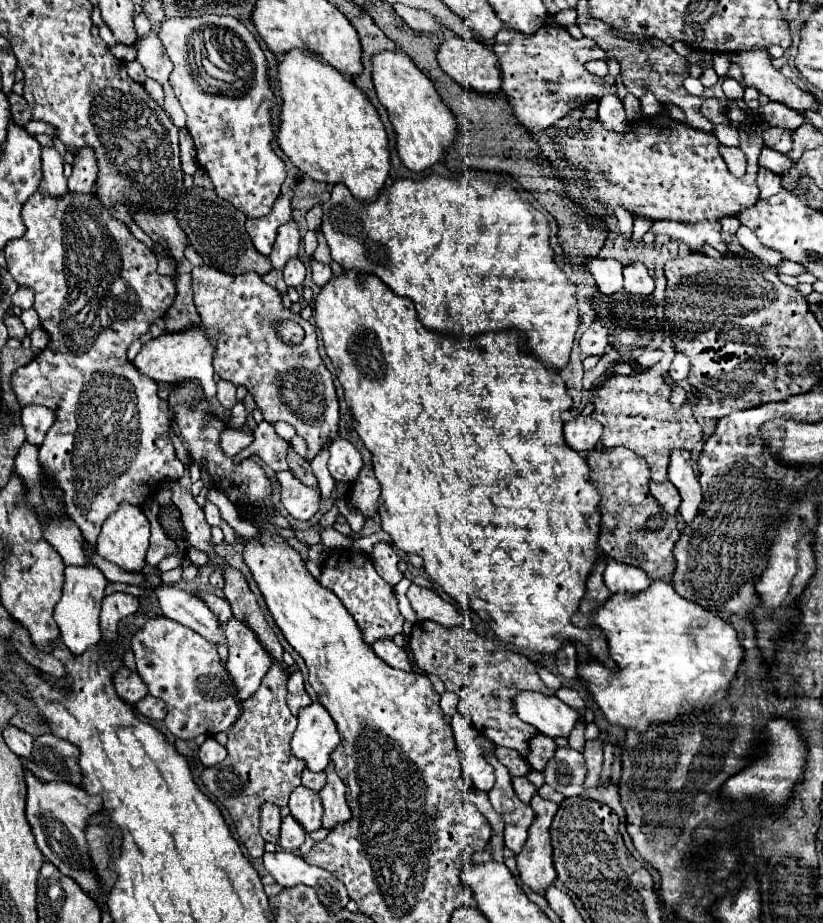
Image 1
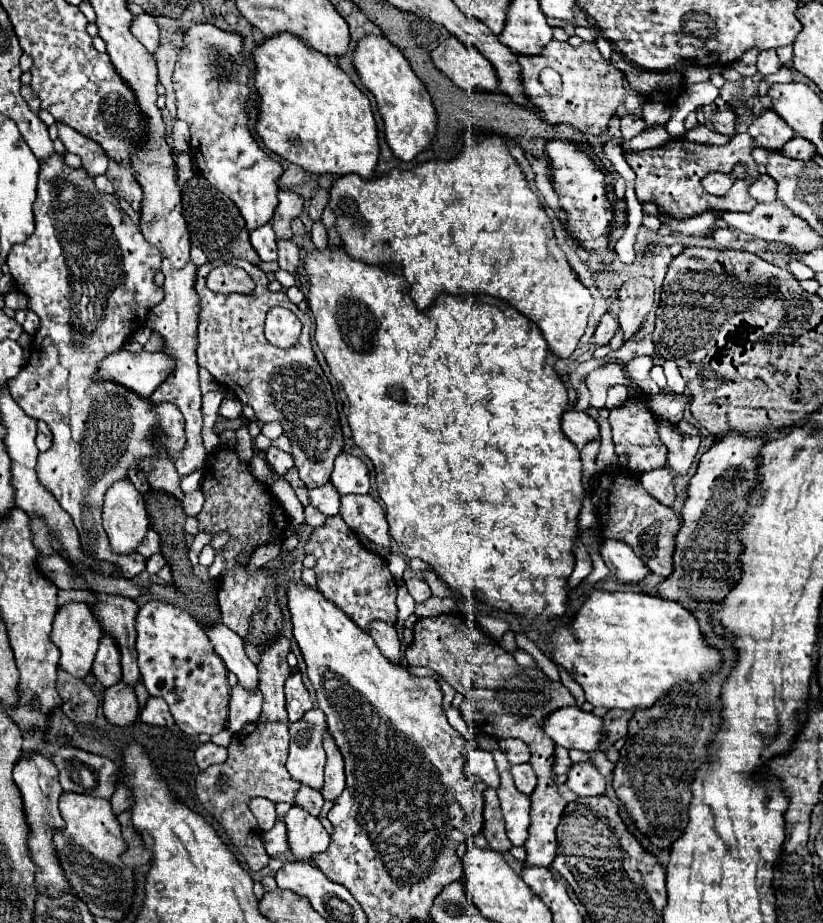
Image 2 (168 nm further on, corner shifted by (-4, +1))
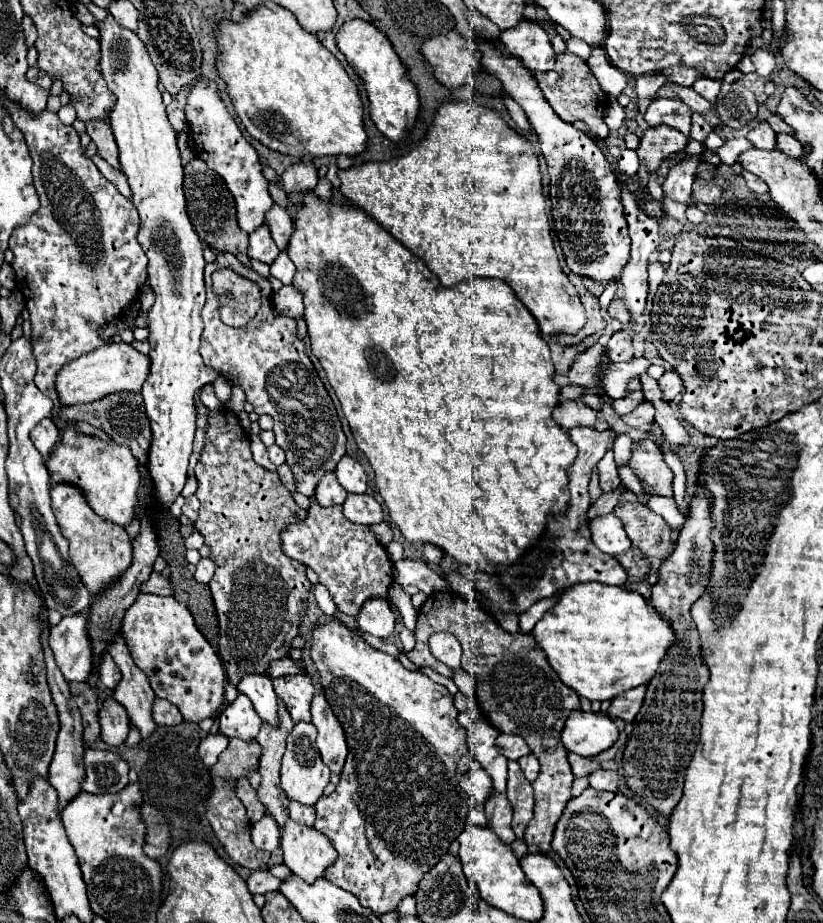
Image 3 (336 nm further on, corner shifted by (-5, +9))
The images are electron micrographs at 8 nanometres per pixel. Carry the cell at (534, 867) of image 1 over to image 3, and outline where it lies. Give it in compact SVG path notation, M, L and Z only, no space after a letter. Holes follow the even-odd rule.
M438 591L426 599L418 611L416 625L416 647L406 653L408 659L422 667L428 665L444 677L452 677L452 669L440 663L428 649L428 637L436 631L452 633L462 645L462 667L476 679L476 703L484 715L498 731L516 733L526 739L528 747L540 761L540 775L532 783L534 787L534 817L526 827L524 841L528 845L538 845L542 853L550 851L554 827L570 801L570 789L574 775L568 763L568 751L560 741L564 723L572 711L580 711L578 695L560 683L560 677L548 661L540 647L532 641L530 633L506 633L498 621L476 601L470 601L454 591Z

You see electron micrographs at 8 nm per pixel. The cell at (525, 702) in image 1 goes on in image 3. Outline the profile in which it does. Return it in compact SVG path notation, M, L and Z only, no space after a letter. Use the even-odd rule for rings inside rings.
M572 711L562 731L564 747L582 757L594 757L602 751L608 751L616 741L618 727L610 717L598 713Z

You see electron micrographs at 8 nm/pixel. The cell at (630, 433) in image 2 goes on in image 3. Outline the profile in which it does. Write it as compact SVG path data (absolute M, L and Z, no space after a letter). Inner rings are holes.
M640 403L632 413L622 415L622 419L630 427L636 427L636 429L642 429L642 431L650 431L650 425L654 421L652 405L650 403Z

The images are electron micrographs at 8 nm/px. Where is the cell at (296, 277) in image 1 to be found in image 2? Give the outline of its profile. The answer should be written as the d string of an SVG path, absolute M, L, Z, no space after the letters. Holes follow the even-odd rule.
M281 239L277 241L277 245L279 245L279 259L277 259L279 267L289 271L291 275L295 275L299 271L299 265L301 265L297 245L293 241L281 241Z

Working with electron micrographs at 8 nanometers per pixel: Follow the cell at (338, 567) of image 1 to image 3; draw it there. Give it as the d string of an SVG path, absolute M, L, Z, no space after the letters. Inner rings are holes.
M312 503L308 519L288 525L280 531L282 551L306 563L316 571L320 583L330 591L336 607L346 615L358 615L362 603L370 597L386 597L388 585L392 585L392 561L386 549L376 541L368 525L356 525L348 521L340 505L322 507Z

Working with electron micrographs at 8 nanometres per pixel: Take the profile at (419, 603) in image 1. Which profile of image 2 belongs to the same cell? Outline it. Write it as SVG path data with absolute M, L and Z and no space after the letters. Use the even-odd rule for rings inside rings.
M409 579L409 581L405 581L405 585L407 585L411 597L417 603L425 603L431 597L431 589L429 589L429 585L423 579Z

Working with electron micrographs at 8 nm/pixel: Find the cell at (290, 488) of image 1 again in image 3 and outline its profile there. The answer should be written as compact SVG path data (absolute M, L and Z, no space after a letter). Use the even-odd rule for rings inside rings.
M326 473L318 487L316 487L316 503L320 503L322 507L332 507L332 505L342 505L346 501L346 491L340 487L340 483L336 481L336 473Z

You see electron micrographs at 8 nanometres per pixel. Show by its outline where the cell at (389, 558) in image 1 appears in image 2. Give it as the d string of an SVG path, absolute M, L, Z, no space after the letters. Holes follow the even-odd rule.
M341 495L343 521L357 533L367 535L375 545L391 549L389 527L381 505L371 495Z

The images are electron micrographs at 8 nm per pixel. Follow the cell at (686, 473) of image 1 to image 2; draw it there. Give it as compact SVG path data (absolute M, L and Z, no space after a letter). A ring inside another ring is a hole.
M667 421L661 423L659 435L661 435L661 441L665 443L665 447L669 449L669 457L667 457L669 469L673 469L677 475L687 475L687 471L697 455L697 449L699 449L699 437L681 435Z

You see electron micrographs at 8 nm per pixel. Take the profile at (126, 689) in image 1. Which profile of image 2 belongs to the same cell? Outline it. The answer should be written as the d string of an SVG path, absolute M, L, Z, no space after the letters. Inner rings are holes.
M119 681L117 685L109 687L105 691L103 713L111 723L121 725L121 727L133 723L139 713L139 701L137 701L135 689L127 685L125 681Z

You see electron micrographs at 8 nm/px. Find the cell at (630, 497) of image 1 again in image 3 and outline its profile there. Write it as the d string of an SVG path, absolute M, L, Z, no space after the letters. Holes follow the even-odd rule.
M626 491L614 513L622 519L628 539L634 547L646 553L652 561L664 561L672 547L670 525L652 509L636 501L632 491Z

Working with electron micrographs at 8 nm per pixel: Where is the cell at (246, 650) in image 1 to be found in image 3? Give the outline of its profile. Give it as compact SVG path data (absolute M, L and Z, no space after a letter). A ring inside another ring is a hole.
M238 693L236 701L228 705L220 717L220 733L228 739L238 737L242 741L254 741L260 725L260 717L252 711L252 703L248 703L248 697L242 693Z

